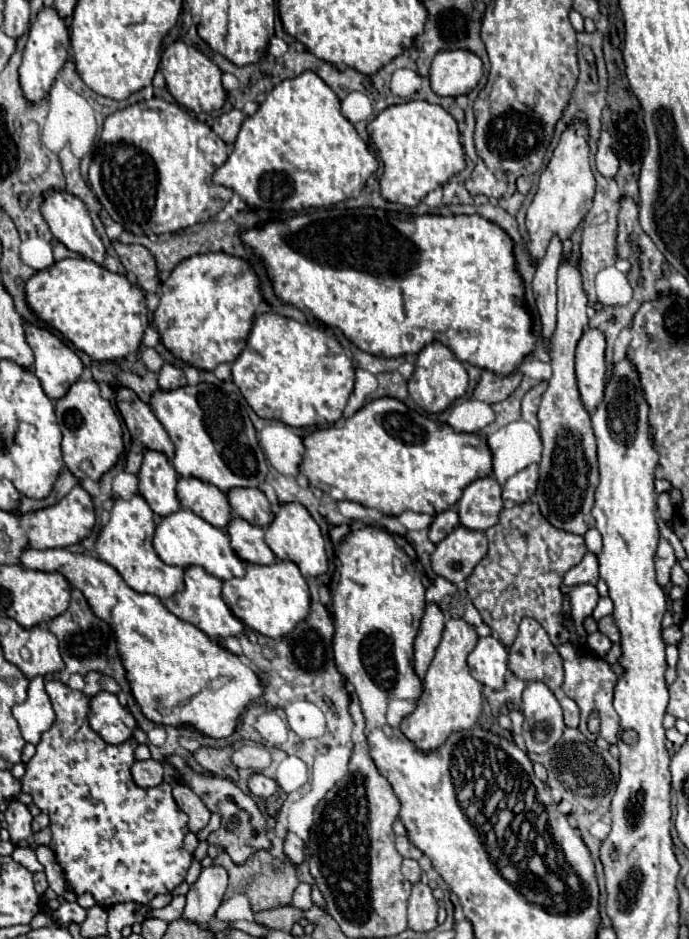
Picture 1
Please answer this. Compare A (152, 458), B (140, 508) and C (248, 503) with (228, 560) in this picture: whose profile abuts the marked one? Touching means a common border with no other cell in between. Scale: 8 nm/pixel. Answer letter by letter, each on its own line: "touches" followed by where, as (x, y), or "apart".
A: touches (169, 514)
B: touches (157, 553)
C: apart

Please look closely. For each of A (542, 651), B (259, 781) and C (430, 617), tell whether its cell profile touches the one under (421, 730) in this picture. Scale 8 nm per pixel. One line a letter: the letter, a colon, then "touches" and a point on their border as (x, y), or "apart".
A: apart
B: apart
C: touches (434, 652)

